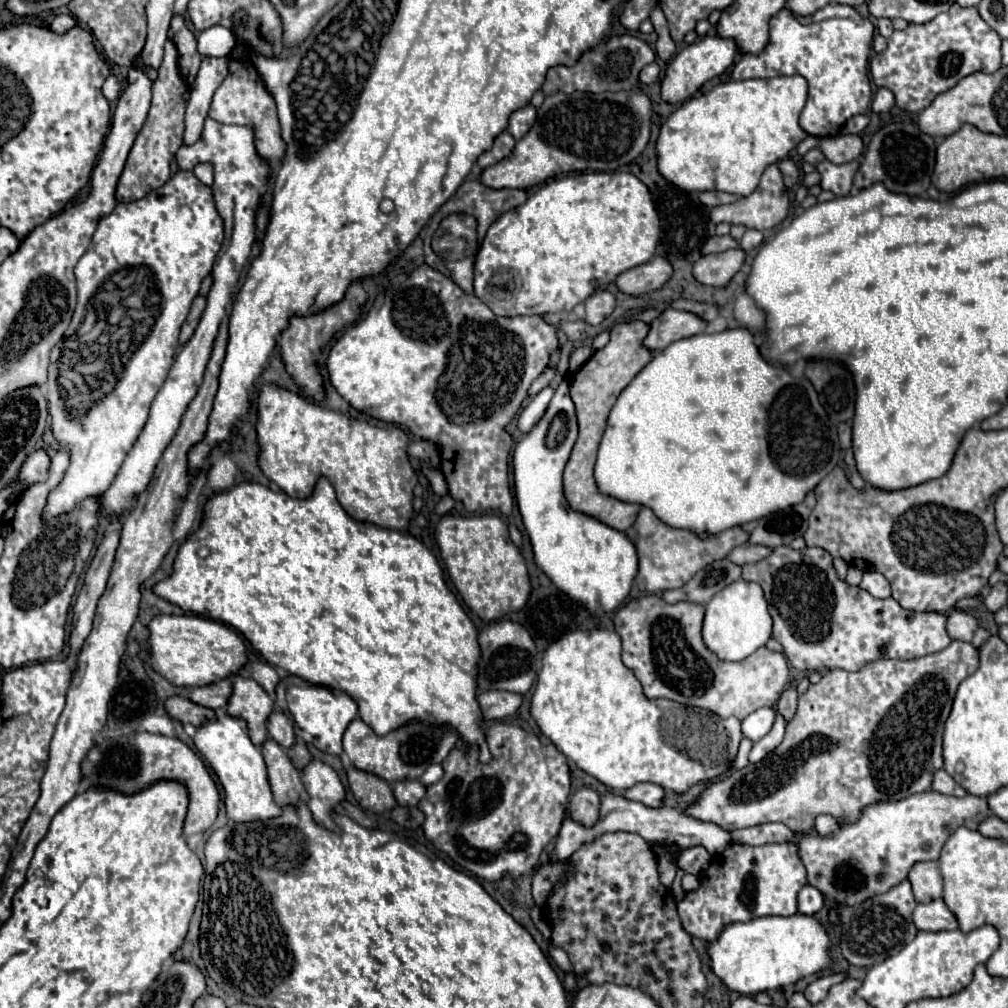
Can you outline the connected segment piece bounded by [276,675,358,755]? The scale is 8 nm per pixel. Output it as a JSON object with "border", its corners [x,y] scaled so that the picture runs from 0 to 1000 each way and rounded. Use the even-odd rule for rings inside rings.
{"border":[[[286,670],[278,676],[276,693],[274,693],[274,701],[282,703],[284,699],[286,699],[288,709],[292,711],[294,731],[310,733],[308,737],[317,745],[323,745],[329,749],[339,749],[339,745],[341,745],[339,743],[339,729],[341,729],[345,717],[351,715],[355,709],[355,699],[351,697],[351,693],[347,689],[331,688],[323,682],[313,682],[298,672]],[[296,724],[298,725],[295,726]]]}

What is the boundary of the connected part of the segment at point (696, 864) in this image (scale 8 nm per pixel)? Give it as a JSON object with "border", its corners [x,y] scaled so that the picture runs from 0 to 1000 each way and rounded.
{"border":[[[683,840],[681,844],[675,846],[672,854],[671,870],[666,879],[670,894],[676,894],[681,888],[678,883],[674,883],[679,866],[694,868],[696,864],[700,864],[702,858],[704,858],[704,848],[698,840]]]}

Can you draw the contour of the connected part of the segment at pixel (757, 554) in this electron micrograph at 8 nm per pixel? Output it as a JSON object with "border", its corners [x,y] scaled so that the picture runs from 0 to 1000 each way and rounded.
{"border":[[[738,539],[734,543],[730,543],[722,555],[730,561],[740,561],[740,559],[752,559],[756,555],[760,555],[766,549],[764,543],[756,543],[756,541],[746,541],[746,539]]]}

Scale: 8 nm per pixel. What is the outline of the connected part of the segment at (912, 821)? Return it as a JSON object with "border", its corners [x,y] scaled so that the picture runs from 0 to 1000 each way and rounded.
{"border":[[[923,783],[893,795],[861,799],[851,816],[835,818],[833,824],[821,832],[800,826],[792,836],[794,852],[802,862],[804,878],[813,882],[825,896],[845,900],[891,878],[899,872],[907,856],[929,854],[935,838],[952,818],[970,822],[980,811],[982,801],[978,801],[978,791],[960,787],[952,793]]]}

